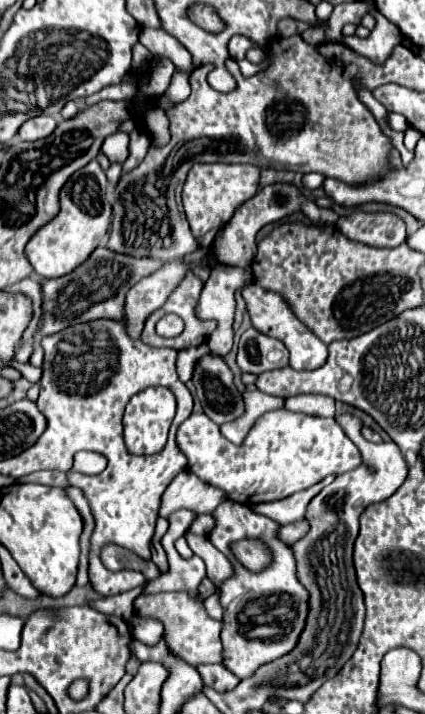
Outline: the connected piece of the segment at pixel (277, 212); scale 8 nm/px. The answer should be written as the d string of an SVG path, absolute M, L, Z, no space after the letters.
M275 183L275 185L267 185L267 187L261 187L257 191L255 197L251 197L247 203L243 203L239 207L239 211L235 211L231 223L227 223L221 231L221 235L215 239L213 243L213 253L215 257L219 257L221 263L227 263L227 265L237 265L237 267L247 267L257 251L257 243L255 243L255 235L259 233L261 227L265 227L267 223L273 223L273 221L279 221L295 211L303 211L315 225L335 225L339 215L333 211L333 209L321 209L317 207L315 203L307 201L297 187L293 185L283 185L283 183Z

